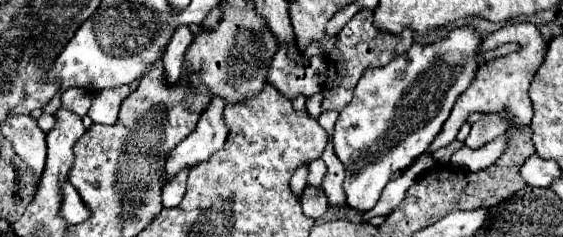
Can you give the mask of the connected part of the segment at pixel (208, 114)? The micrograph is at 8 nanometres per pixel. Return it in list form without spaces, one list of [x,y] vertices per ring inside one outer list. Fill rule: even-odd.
[[[214,99],[200,115],[196,129],[170,151],[170,157],[166,159],[164,185],[170,183],[182,169],[192,169],[194,165],[208,161],[226,143],[228,127],[222,121],[222,111],[224,101]]]

